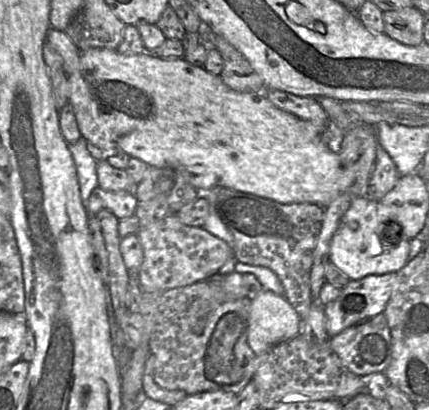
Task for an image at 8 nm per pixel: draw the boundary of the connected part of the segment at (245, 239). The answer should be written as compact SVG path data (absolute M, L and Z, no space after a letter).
M215 186L197 189L197 198L205 198L209 205L215 207L216 213L234 236L235 259L249 265L263 266L271 269L280 279L284 287L284 297L297 312L301 332L305 329L305 321L312 305L311 270L324 218L324 208L312 203L282 204L250 193L237 191L228 187Z

